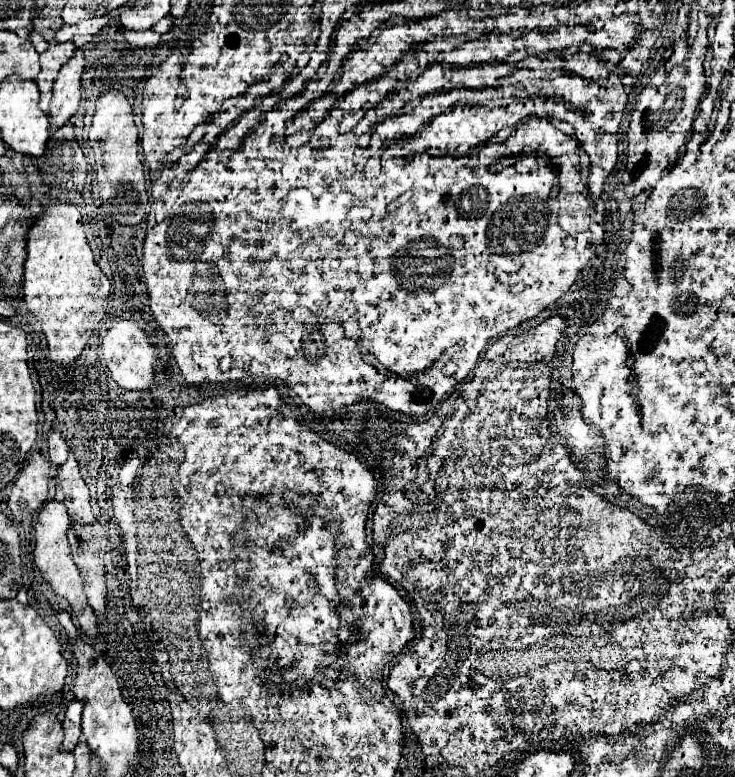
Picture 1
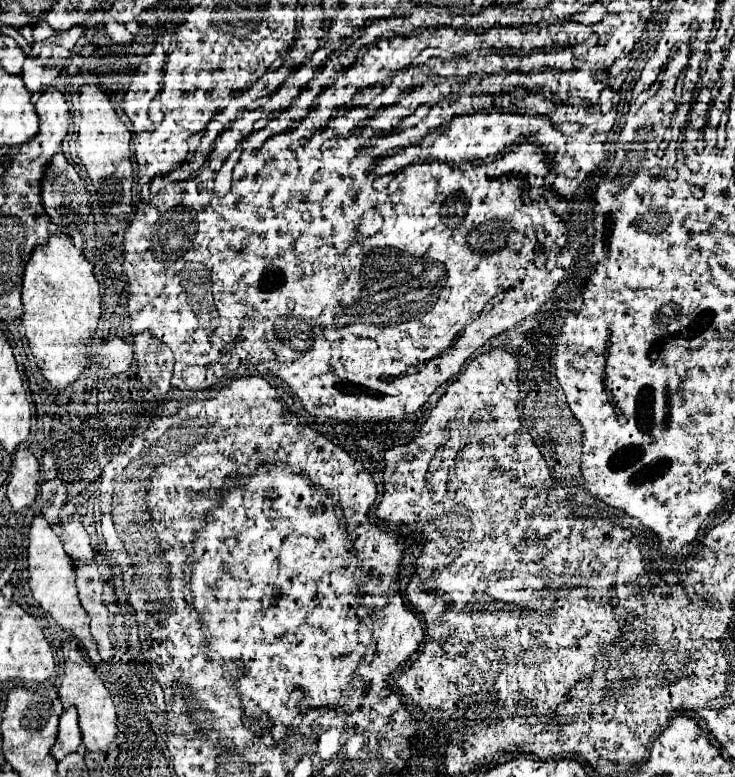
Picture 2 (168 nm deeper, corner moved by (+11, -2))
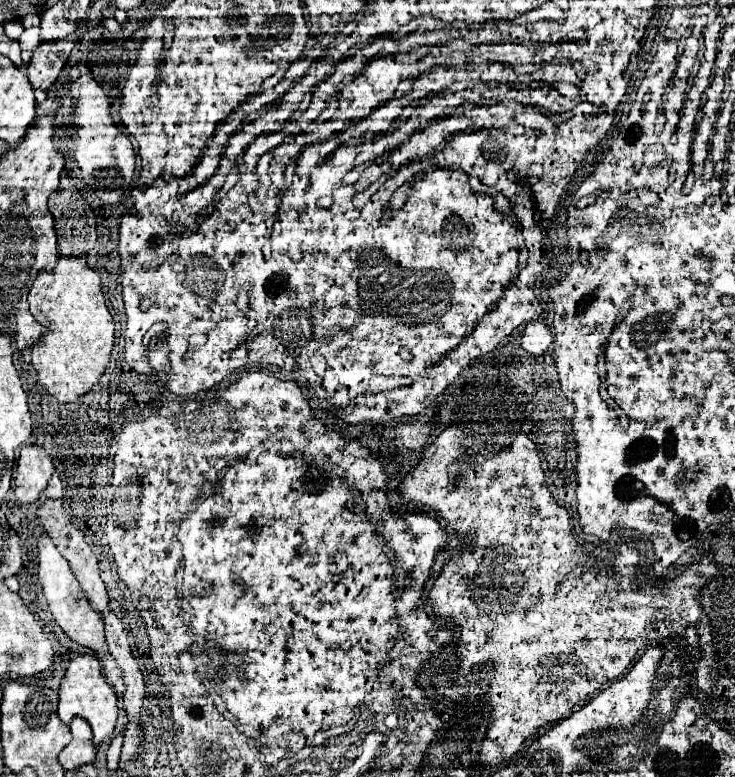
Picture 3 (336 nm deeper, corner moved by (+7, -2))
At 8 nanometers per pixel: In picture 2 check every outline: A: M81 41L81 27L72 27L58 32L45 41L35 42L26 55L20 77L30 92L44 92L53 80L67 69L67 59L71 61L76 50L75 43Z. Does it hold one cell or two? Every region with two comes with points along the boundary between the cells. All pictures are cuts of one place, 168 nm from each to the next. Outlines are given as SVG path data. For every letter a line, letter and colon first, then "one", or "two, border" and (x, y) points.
A: one

